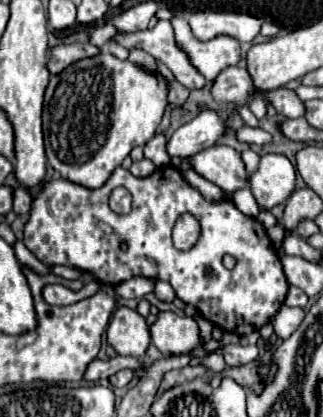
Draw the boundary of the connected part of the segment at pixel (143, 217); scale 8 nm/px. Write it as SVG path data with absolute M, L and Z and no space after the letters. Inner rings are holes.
M174 166L156 168L156 172L146 178L136 178L130 170L116 168L110 180L98 190L56 178L44 182L32 202L32 212L24 228L24 244L46 264L62 264L90 272L98 282L108 286L118 286L134 276L170 282L180 300L196 306L214 326L240 336L270 322L284 304L288 280L266 228L232 206L230 200L204 200L200 192L186 184ZM116 186L124 186L132 192L132 212L114 214L110 210L108 196ZM184 212L200 220L202 232L192 250L180 252L172 246L172 228L176 218ZM122 240L128 244L126 252L120 250ZM224 254L236 258L232 270L224 268ZM206 266L214 270L214 276L204 276Z

